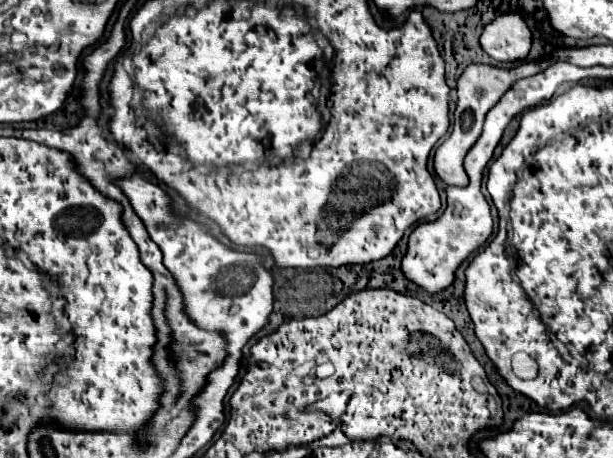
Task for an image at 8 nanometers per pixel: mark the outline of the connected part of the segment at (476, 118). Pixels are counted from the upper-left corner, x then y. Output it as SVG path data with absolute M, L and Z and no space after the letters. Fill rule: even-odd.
M523 61L517 67L505 69L505 67L493 67L493 65L483 65L483 63L471 63L465 67L465 71L461 73L461 77L457 79L457 109L455 109L455 123L453 123L453 133L449 135L449 139L445 139L437 151L435 151L435 173L447 183L447 185L457 185L457 187L465 187L469 183L469 177L463 169L463 159L467 155L467 151L473 147L473 143L479 139L481 129L483 129L483 121L487 111L499 101L499 97L513 85L513 81L523 79L523 77L531 77L535 73L541 71L541 63L537 61Z

